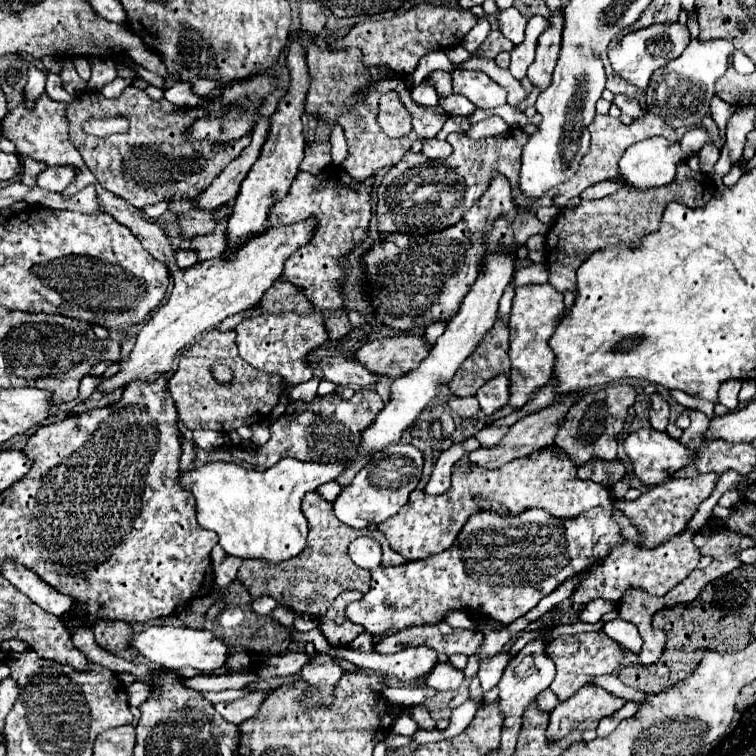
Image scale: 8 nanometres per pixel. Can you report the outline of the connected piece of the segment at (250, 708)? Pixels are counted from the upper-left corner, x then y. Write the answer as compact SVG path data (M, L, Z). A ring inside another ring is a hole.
M254 690L250 694L246 694L244 698L240 700L234 700L234 702L220 702L220 704L214 704L216 712L226 720L226 722L232 722L232 724L242 724L244 720L252 718L256 712L258 712L258 706L264 702L268 692L264 690Z

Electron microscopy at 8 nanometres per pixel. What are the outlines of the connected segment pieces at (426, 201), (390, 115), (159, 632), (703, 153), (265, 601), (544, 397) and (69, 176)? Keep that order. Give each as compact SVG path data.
M510 128L508 134L498 134L498 136L488 136L488 138L470 138L468 134L448 134L448 142L452 146L452 154L446 160L430 160L426 156L422 156L422 152L414 154L414 152L406 152L404 158L392 166L388 170L388 174L382 180L382 186L376 190L378 196L378 230L382 234L430 234L430 232L442 232L444 228L454 226L456 222L462 220L464 212L470 210L480 196L486 192L492 172L500 172L504 174L510 184L512 190L518 196L518 174L520 174L520 156L522 156L522 148L528 140L528 134L524 134L520 128Z
M386 92L380 98L380 114L377 116L383 132L391 138L399 138L410 133L412 116L400 102L396 92Z
M148 626L144 632L132 636L132 648L136 648L142 656L146 656L152 664L162 668L196 668L198 672L214 672L226 664L226 656L230 656L230 646L216 638L210 630L192 630L192 628L176 628L176 626Z
M706 144L700 150L700 168L702 168L702 172L710 174L712 172L712 166L718 162L718 158L720 158L720 150L714 150L714 146Z
M262 596L252 601L251 607L255 613L264 617L269 617L277 604L278 603L272 597Z
M553 380L553 382L554 383L548 384L536 392L528 403L517 412L493 421L488 426L512 426L520 418L548 406L557 396L556 388L558 386L558 382L556 382L556 380Z
M52 166L52 168L46 168L44 172L38 174L36 184L44 190L62 192L74 180L74 176L76 176L76 172L70 166Z

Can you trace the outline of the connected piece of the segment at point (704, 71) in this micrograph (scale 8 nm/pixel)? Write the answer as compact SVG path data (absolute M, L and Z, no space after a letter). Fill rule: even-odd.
M690 40L682 56L670 61L665 68L654 72L650 78L650 88L646 88L646 102L650 108L658 110L658 116L666 120L672 128L680 126L694 126L698 124L706 114L710 114L710 100L714 96L714 84L718 78L722 78L728 70L728 58L734 54L734 46L730 46L726 40ZM704 86L706 93L704 98Z

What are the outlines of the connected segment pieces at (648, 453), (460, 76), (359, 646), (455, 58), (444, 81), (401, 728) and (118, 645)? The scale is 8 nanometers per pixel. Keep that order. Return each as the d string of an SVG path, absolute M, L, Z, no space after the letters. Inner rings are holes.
M642 428L634 434L630 434L626 440L624 440L624 450L626 450L626 456L630 458L632 466L634 466L634 474L640 478L642 484L646 486L656 486L656 484L662 484L664 480L668 480L674 472L678 472L680 468L688 466L692 460L694 460L694 450L690 450L688 446L680 444L680 440L676 438L670 438L668 434L664 432L658 432L654 428Z
M456 70L454 78L454 94L466 96L478 108L496 108L506 104L506 90L498 86L488 74L474 70Z
M362 632L360 636L356 636L356 640L350 646L360 652L370 652L374 648L374 638L368 632Z
M462 46L450 48L450 50L446 50L446 54L448 54L448 58L450 58L454 64L462 64L462 62L466 62L466 60L470 60L470 58L472 58L472 54L470 54L470 52L466 52Z
M448 72L430 74L426 80L434 84L438 96L448 96L448 94L452 94L452 84L450 84L450 74L448 74Z
M400 714L394 724L392 724L392 734L400 734L400 736L412 736L418 730L416 722L408 716L408 714Z
M100 620L94 628L92 628L98 646L102 646L104 650L118 654L126 648L130 648L130 636L132 636L132 626L126 622L110 622L110 620Z

